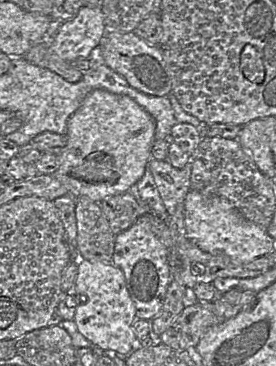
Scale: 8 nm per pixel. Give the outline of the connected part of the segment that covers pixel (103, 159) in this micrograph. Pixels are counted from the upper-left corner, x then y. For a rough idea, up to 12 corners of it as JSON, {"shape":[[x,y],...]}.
{"shape":[[88,93],[53,174],[74,199],[127,192],[151,159],[154,118]]}

